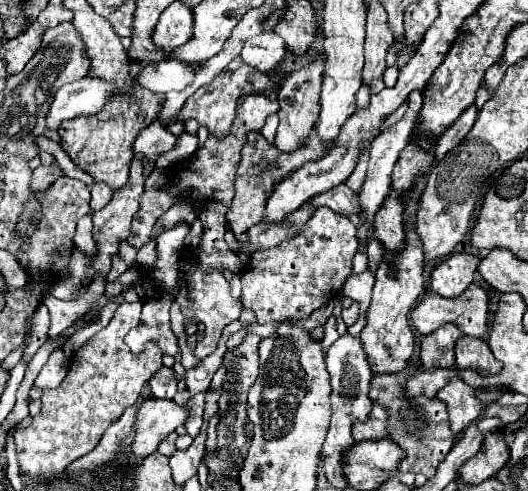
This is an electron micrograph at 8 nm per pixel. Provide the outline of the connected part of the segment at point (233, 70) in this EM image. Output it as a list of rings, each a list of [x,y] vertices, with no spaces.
[[[241,57],[233,59],[209,85],[199,87],[183,105],[183,109],[179,111],[179,121],[187,121],[187,119],[197,119],[201,127],[207,127],[209,133],[217,139],[225,139],[225,135],[229,133],[231,121],[235,117],[235,105],[237,99],[245,93],[257,93],[257,95],[265,95],[269,99],[277,99],[279,87],[275,87],[275,83],[261,71],[253,71],[253,67],[249,67],[247,63],[243,63]]]

